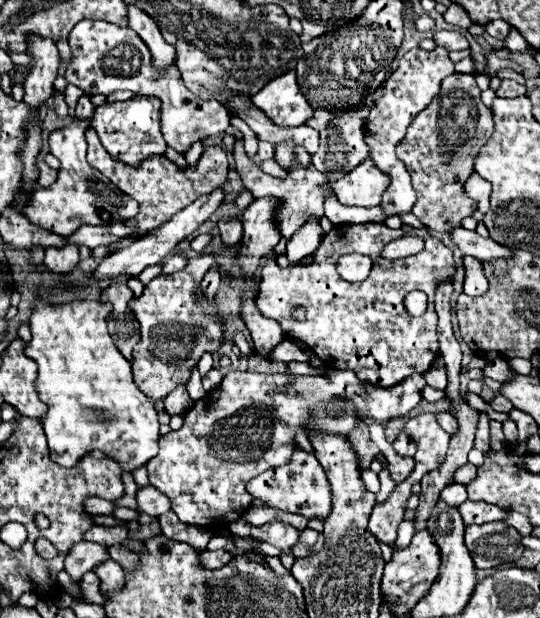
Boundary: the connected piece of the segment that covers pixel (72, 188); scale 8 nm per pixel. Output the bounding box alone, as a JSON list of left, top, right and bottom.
[20,118,138,236]

